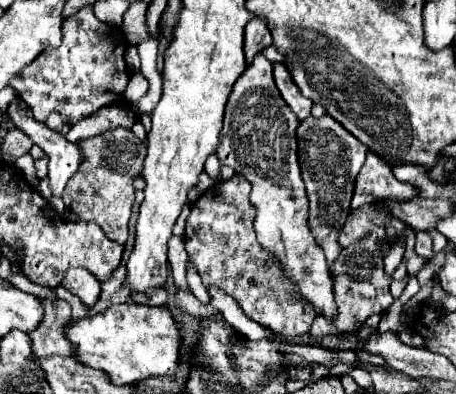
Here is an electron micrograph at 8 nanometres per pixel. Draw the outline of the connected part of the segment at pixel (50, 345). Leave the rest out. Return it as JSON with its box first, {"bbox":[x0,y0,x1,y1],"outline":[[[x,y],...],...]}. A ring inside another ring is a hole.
{"bbox":[29,300,73,356],"outline":[[[41,300],[43,304],[43,320],[39,322],[39,328],[29,332],[33,354],[37,356],[73,356],[73,348],[65,338],[65,326],[71,318],[71,308],[65,300]]]}

